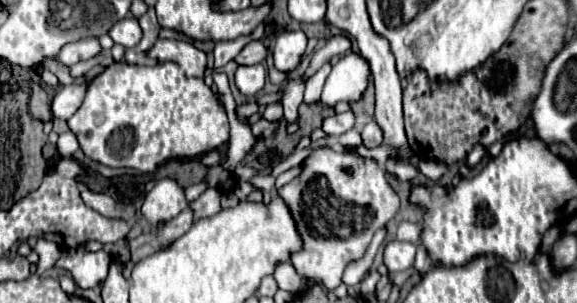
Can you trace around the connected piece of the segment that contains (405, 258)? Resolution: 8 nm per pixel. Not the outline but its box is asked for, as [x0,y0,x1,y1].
[385,241,415,271]

